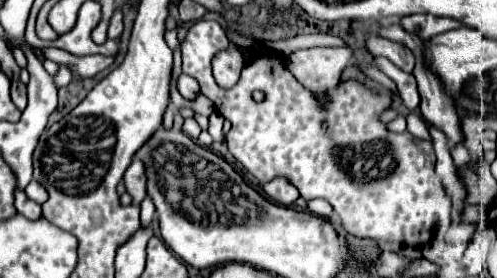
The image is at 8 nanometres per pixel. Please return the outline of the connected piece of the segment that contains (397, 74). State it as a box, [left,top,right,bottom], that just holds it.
[373,57,419,111]

